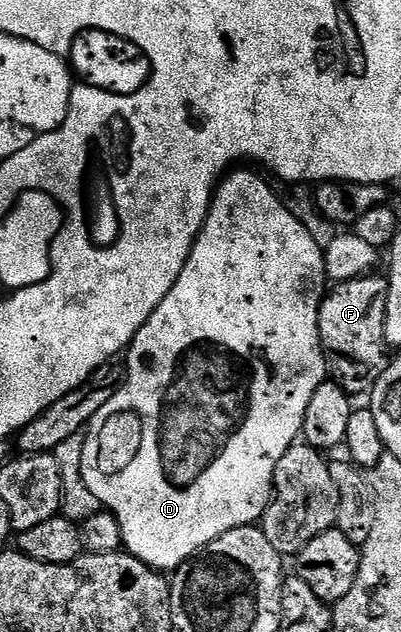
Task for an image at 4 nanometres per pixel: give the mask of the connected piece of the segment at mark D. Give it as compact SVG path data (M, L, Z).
M231 172L221 179L212 193L208 217L190 250L190 258L186 258L186 266L182 266L182 274L178 274L178 282L174 282L170 294L162 298L154 314L150 314L142 330L138 330L128 345L128 372L126 368L120 389L114 398L110 398L110 402L106 402L106 406L102 406L102 410L98 410L98 414L94 414L83 433L82 478L86 486L98 498L101 509L111 512L118 522L126 551L146 566L165 574L181 568L220 535L238 527L255 525L263 517L272 500L272 479L278 462L282 462L282 454L286 454L286 450L290 450L290 446L297 443L303 433L306 406L310 406L314 390L325 383L330 372L318 330L320 304L326 295L324 248L314 242L314 238L310 238L310 230L306 230L306 226L302 226L290 210L286 210L275 187L272 189L262 177L252 172Z

